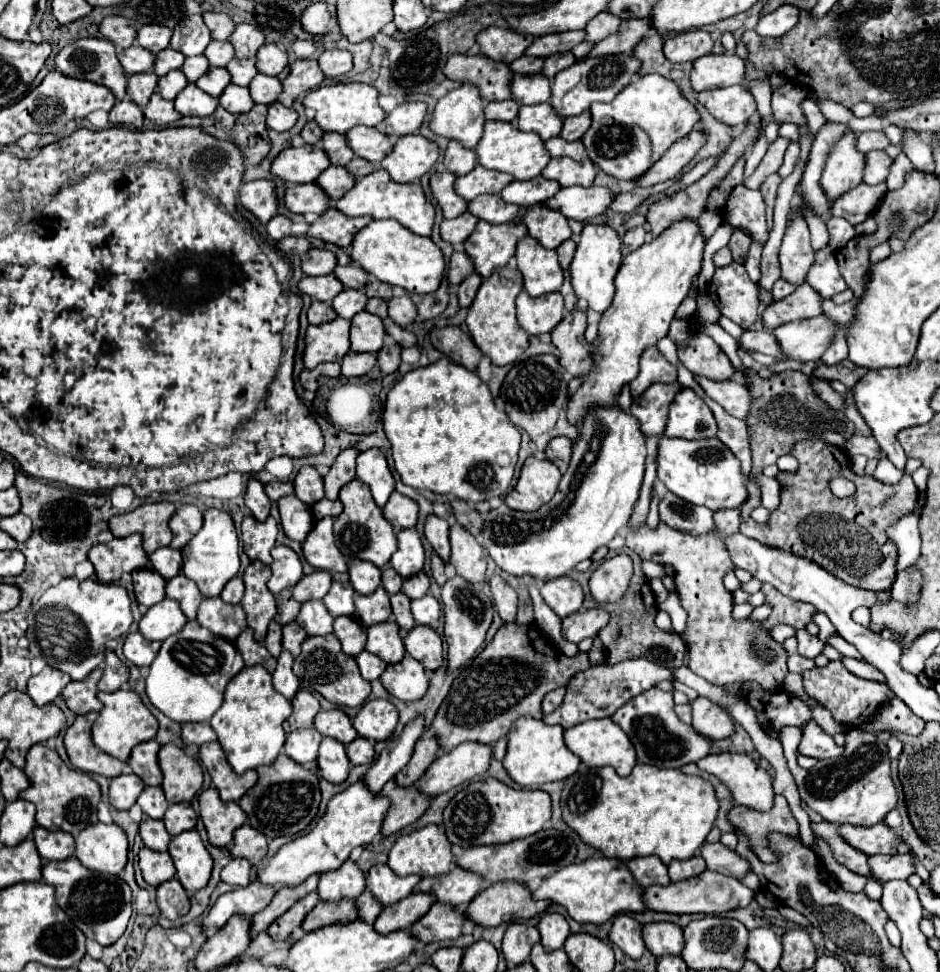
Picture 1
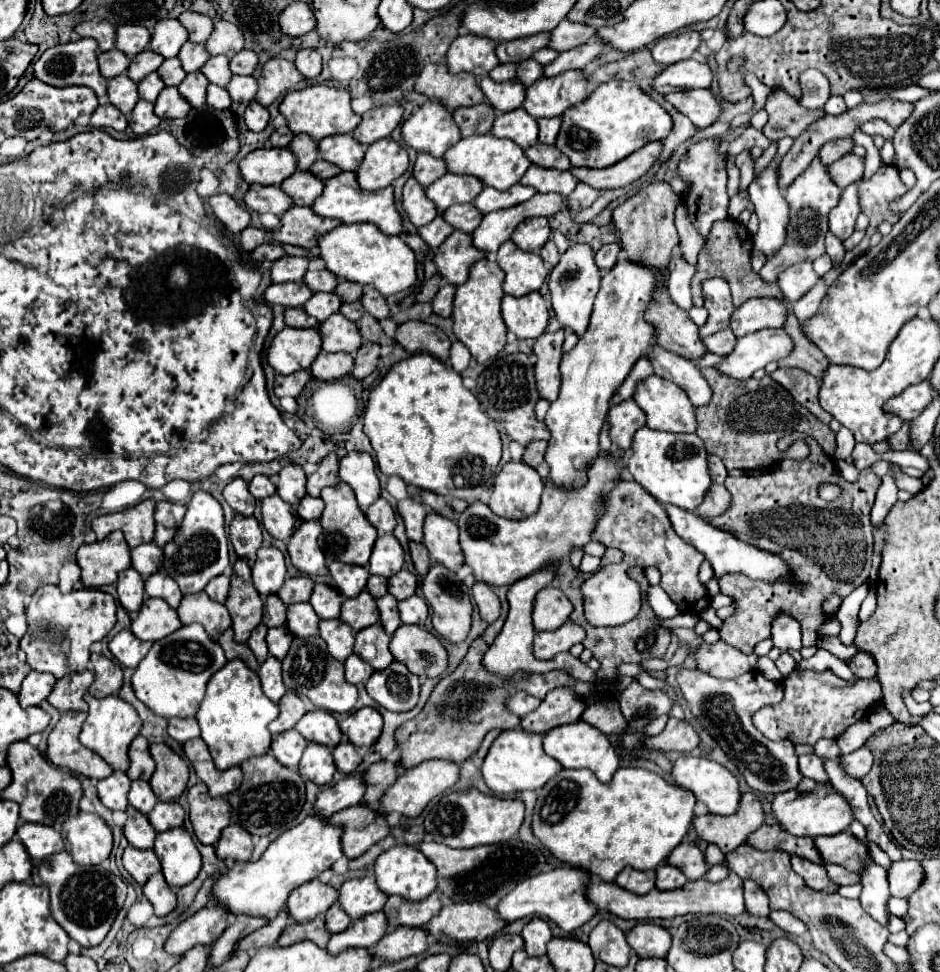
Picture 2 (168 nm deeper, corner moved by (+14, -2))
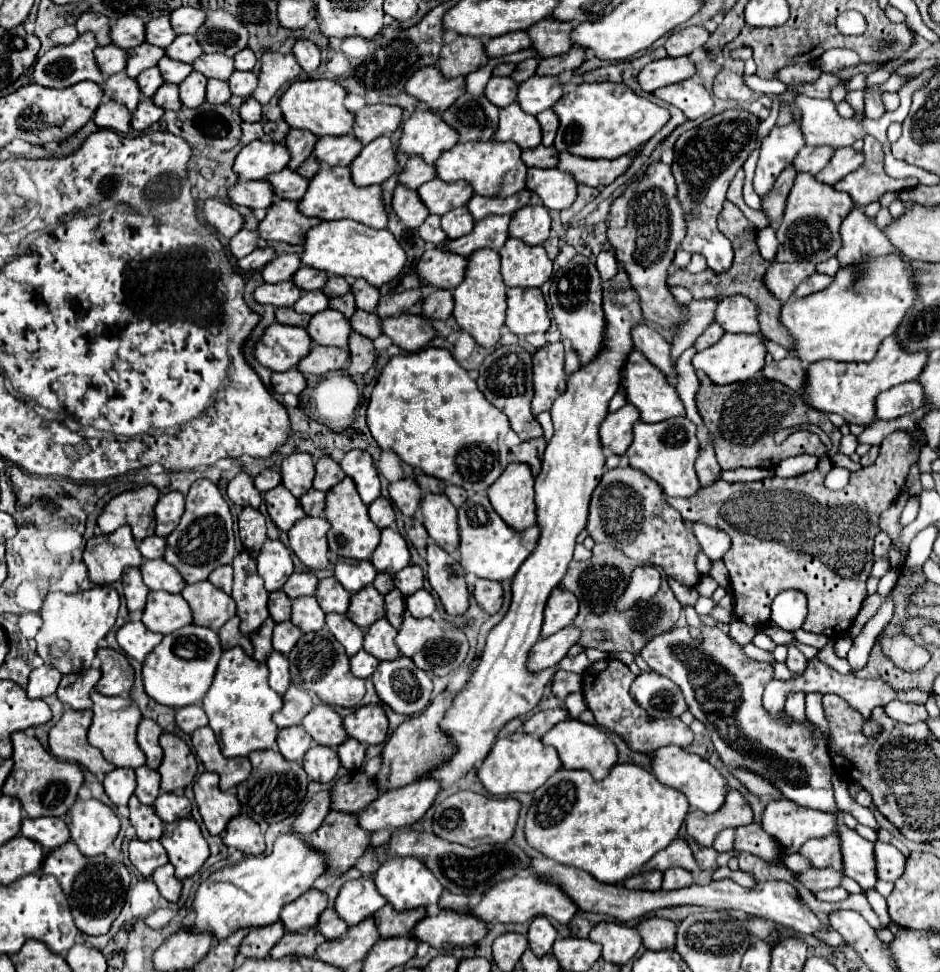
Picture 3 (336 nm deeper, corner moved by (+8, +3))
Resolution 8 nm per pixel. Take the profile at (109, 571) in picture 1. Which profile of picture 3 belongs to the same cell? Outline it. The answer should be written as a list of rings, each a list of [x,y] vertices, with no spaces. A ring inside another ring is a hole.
[[[120,526],[112,534],[94,536],[86,542],[84,564],[94,584],[118,582],[126,566],[140,566],[144,562],[130,526]]]

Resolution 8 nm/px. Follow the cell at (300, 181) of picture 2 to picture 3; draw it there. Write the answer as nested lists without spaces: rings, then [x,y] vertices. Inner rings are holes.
[[[284,168],[282,172],[270,174],[266,180],[272,184],[276,198],[284,198],[284,200],[296,200],[298,202],[308,188],[308,180],[290,168]]]

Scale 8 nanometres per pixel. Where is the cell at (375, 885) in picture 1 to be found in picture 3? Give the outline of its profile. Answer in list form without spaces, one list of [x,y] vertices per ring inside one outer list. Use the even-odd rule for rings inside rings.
[[[366,878],[346,882],[340,888],[336,902],[338,904],[334,904],[334,912],[348,926],[360,924],[364,918],[372,916],[378,908],[382,908],[386,904],[386,900],[382,900],[382,896],[378,896],[374,882],[366,880]]]

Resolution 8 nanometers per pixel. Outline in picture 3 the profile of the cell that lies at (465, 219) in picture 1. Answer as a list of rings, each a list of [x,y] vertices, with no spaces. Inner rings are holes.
[[[428,216],[422,226],[418,228],[418,234],[424,242],[432,242],[432,244],[442,244],[442,240],[446,240],[446,234],[440,228],[440,216]]]

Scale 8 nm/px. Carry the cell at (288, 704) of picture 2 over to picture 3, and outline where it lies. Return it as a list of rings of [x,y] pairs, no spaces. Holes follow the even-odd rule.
[[[296,686],[288,688],[288,692],[282,696],[282,702],[284,702],[284,706],[272,716],[272,720],[278,728],[298,726],[302,722],[302,718],[312,710],[310,696]]]

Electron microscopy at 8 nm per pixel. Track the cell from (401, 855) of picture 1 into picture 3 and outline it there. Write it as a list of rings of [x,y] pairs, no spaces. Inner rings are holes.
[[[386,860],[386,864],[380,864],[376,878],[374,878],[376,890],[386,898],[388,904],[396,912],[414,910],[414,908],[428,908],[432,904],[438,904],[442,894],[442,884],[438,884],[438,878],[420,862],[420,860]]]

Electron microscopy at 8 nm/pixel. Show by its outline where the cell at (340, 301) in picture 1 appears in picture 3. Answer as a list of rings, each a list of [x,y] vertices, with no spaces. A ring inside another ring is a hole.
[[[312,290],[312,292],[304,292],[298,302],[294,304],[294,310],[300,314],[318,314],[322,310],[328,308],[328,296],[322,290]]]

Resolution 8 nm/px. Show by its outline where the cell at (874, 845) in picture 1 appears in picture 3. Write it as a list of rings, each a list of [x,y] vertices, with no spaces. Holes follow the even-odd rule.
[[[826,836],[822,840],[808,840],[800,848],[800,856],[804,856],[812,864],[812,868],[834,868],[842,872],[838,836]]]

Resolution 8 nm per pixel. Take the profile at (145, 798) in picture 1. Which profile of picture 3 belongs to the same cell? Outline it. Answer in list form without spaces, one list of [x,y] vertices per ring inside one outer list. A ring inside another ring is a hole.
[[[140,766],[136,770],[136,778],[138,778],[138,786],[136,786],[136,796],[142,804],[152,806],[158,792],[160,792],[160,774],[158,770],[152,770],[148,766]]]

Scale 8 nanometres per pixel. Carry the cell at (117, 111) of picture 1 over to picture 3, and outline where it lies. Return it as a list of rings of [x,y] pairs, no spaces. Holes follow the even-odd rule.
[[[104,100],[96,110],[94,122],[102,130],[114,130],[126,134],[130,130],[130,112],[124,104],[118,104],[114,100]]]

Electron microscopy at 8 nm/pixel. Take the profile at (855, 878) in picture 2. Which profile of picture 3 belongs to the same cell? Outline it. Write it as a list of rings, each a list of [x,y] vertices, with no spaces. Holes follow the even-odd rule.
[[[808,868],[808,870],[796,874],[796,880],[798,880],[802,886],[806,886],[810,892],[836,888],[836,886],[840,884],[840,878],[842,878],[842,872],[834,872],[832,868],[824,868],[824,870]]]

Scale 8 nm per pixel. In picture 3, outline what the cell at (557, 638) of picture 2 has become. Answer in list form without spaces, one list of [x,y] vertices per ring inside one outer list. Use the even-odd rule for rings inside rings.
[[[566,626],[560,632],[552,634],[550,638],[538,640],[530,650],[528,670],[532,674],[538,674],[546,668],[556,666],[566,656],[570,646],[574,646],[576,642],[578,642],[578,630],[574,626]]]

